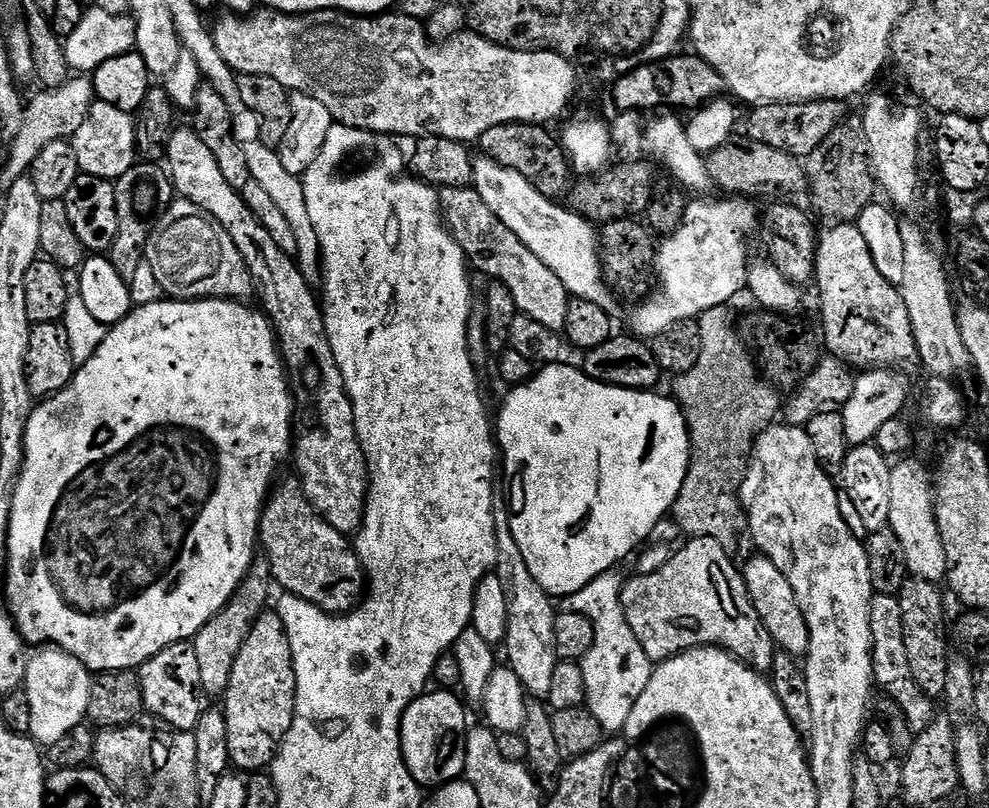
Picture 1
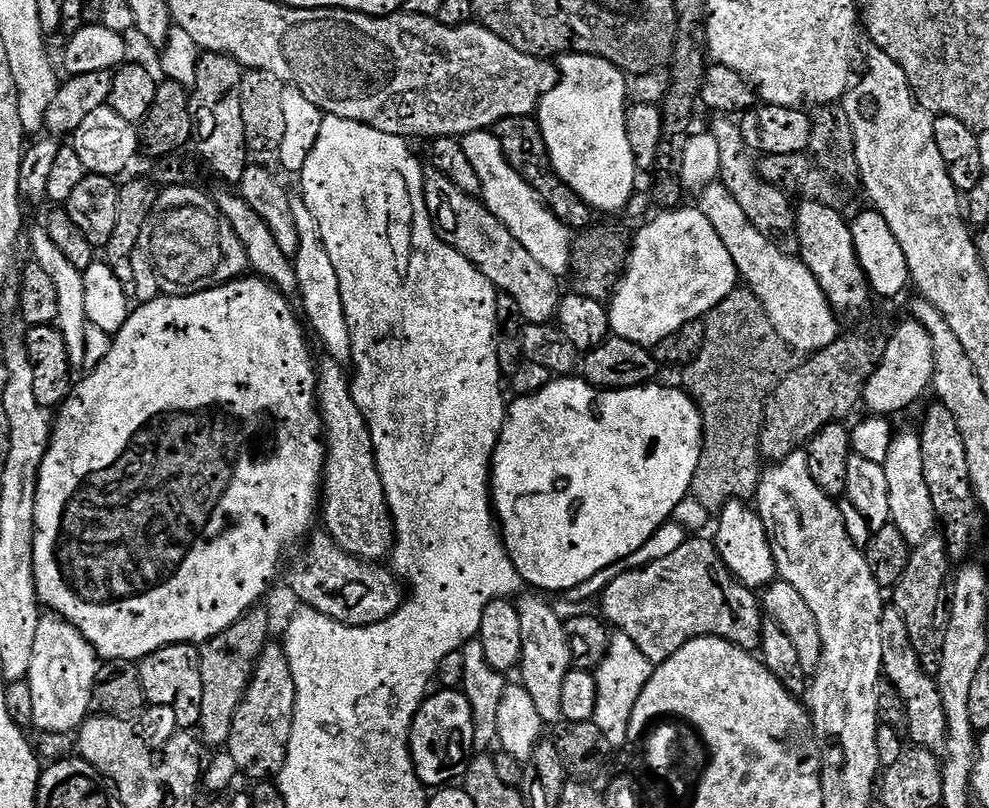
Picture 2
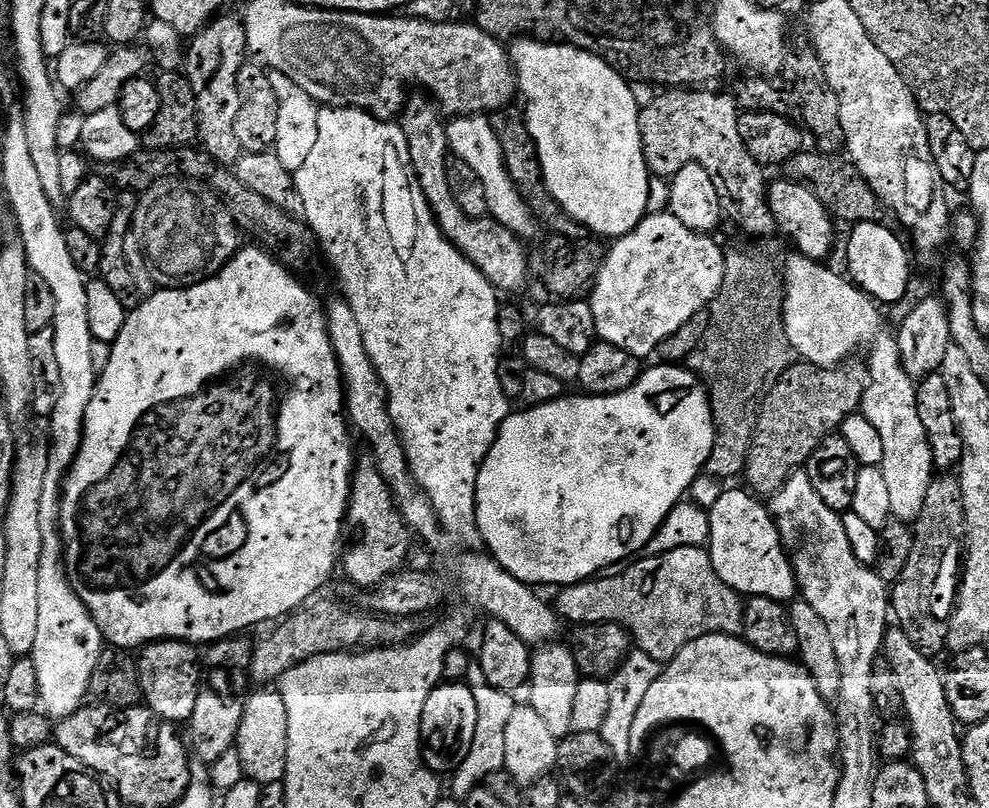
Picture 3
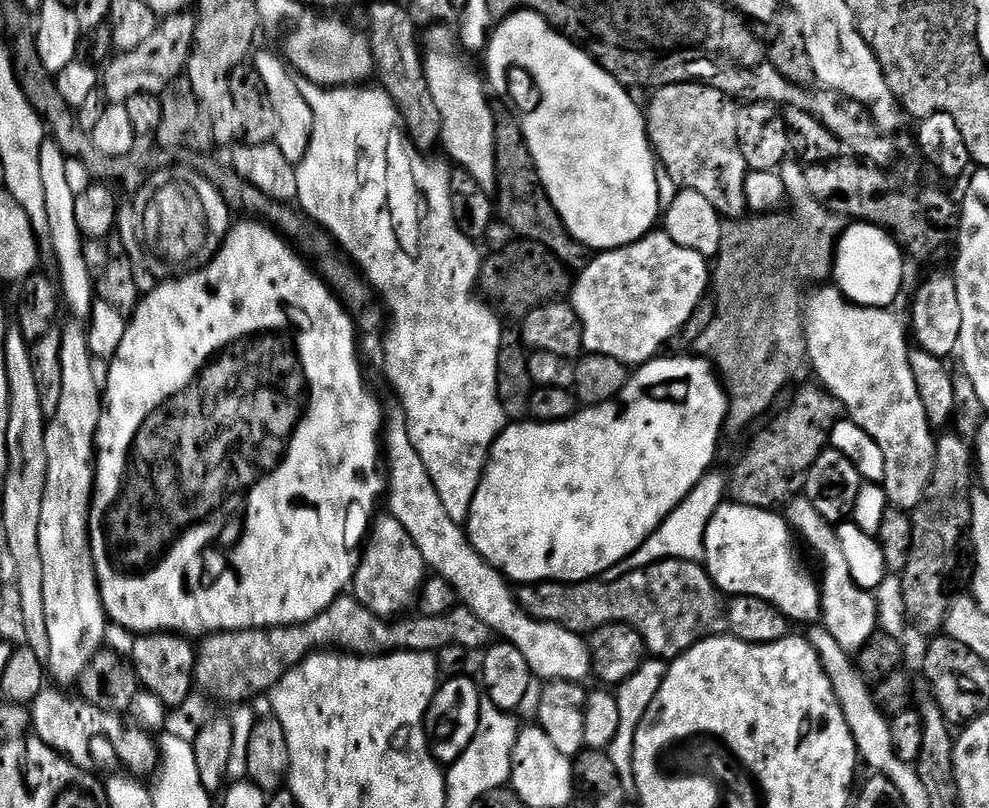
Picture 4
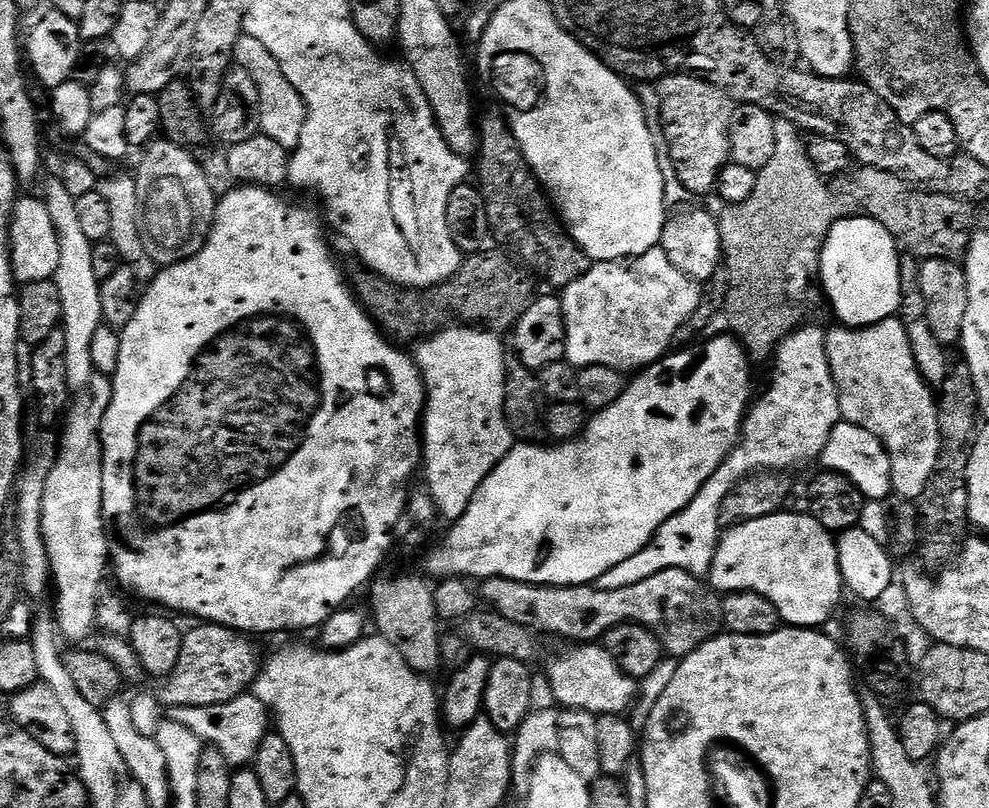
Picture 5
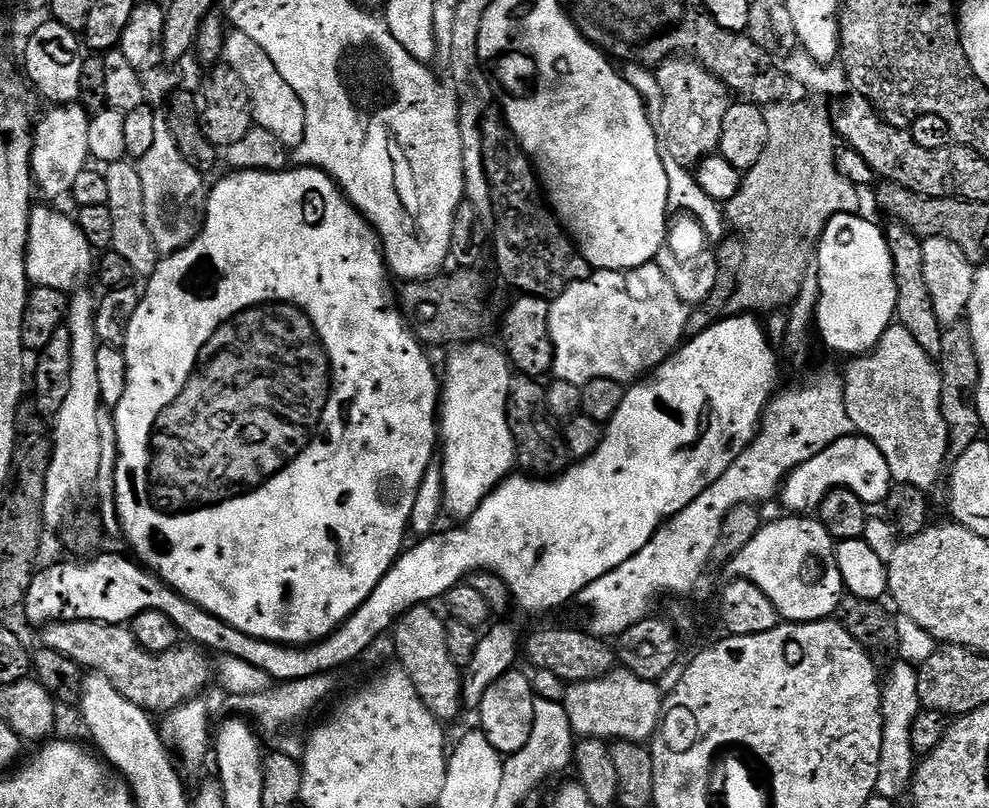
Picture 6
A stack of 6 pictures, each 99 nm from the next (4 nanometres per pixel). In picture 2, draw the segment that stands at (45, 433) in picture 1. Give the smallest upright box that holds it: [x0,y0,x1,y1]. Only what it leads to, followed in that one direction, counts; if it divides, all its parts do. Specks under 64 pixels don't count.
[34,278,324,662]

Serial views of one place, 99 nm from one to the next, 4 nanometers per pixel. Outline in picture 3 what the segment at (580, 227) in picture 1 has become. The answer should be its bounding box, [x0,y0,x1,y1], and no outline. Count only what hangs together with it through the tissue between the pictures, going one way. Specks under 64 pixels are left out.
[446,114,538,242]

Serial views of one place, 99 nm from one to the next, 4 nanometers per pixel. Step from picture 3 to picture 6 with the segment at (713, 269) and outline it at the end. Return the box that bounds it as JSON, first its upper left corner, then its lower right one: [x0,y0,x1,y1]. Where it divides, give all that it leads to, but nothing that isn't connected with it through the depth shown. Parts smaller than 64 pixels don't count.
[550,262,689,384]

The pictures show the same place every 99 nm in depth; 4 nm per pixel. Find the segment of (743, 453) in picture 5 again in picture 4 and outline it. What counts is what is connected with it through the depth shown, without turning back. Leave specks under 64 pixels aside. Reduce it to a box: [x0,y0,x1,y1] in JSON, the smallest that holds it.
[606,470,725,580]

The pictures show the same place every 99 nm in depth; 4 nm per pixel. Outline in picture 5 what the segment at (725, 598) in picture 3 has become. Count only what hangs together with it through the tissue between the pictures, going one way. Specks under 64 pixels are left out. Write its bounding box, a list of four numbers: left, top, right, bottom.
[478,568,724,658]

